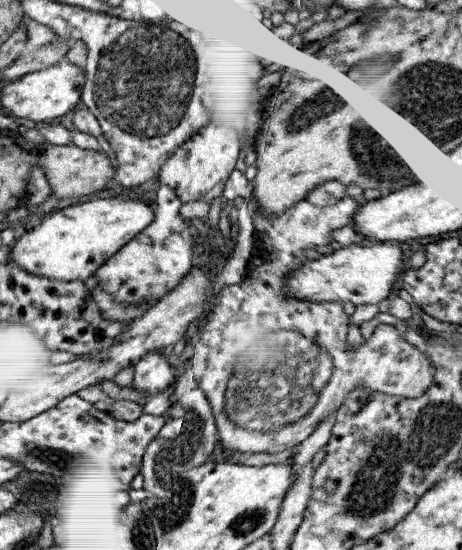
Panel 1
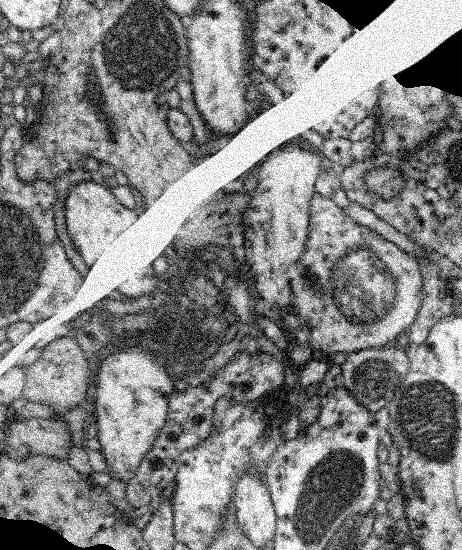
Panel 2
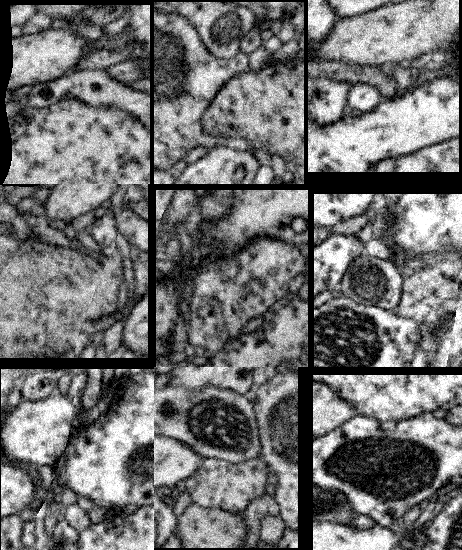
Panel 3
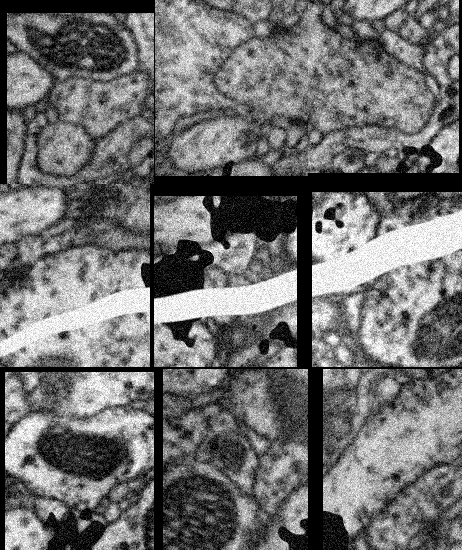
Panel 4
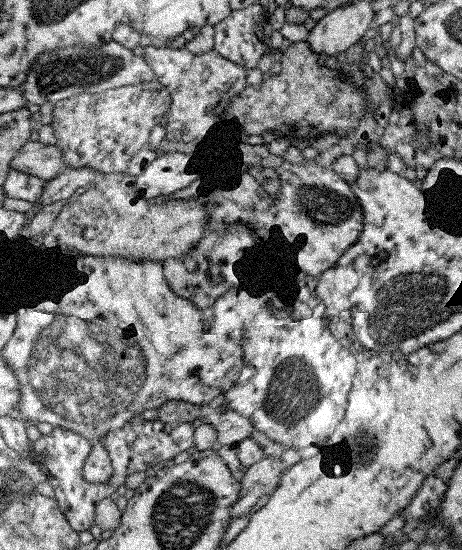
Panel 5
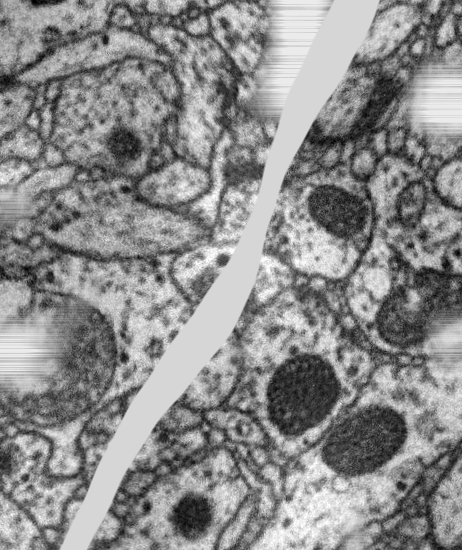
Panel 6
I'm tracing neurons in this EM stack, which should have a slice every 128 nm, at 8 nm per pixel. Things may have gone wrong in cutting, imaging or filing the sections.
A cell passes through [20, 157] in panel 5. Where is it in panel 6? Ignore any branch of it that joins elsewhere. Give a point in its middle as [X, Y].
[22, 144]

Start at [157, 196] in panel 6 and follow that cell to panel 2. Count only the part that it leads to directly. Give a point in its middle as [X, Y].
[97, 222]

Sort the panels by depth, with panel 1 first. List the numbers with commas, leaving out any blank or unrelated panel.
1, 2, 3, 4, 5, 6

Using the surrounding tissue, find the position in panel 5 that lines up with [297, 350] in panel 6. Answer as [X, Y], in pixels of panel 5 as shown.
[295, 343]

